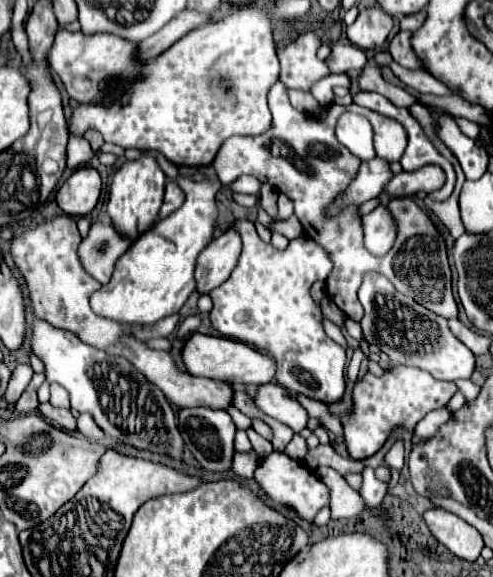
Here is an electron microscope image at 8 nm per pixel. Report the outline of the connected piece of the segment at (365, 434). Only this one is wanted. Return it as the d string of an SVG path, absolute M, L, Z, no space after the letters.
M394 366L390 370L384 370L382 376L374 376L372 372L366 372L352 390L352 402L354 408L350 414L340 414L338 420L344 426L346 434L346 446L354 460L368 458L376 454L386 438L396 430L414 432L416 424L432 410L438 410L450 402L450 398L458 392L458 386L454 382L442 382L432 378L428 372L408 366Z

